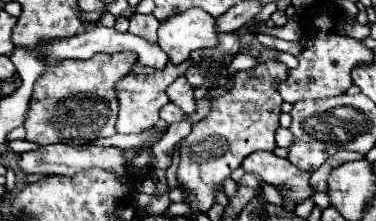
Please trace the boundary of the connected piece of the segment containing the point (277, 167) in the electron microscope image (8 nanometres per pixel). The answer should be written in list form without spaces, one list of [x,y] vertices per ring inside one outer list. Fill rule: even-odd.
[[[256,151],[248,159],[244,159],[244,171],[256,173],[272,187],[286,187],[290,195],[288,199],[300,203],[308,197],[312,197],[312,185],[310,185],[310,173],[300,171],[294,167],[288,159],[282,159],[274,155],[272,151]]]

